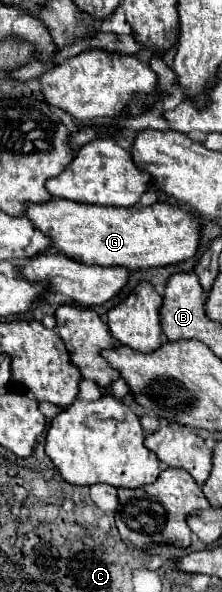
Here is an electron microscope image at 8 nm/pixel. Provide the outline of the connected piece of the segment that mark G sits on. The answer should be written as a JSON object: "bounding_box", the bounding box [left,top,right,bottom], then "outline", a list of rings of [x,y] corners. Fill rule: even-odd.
{"bounding_box":[26,199,198,269],"outline":[[[50,199],[46,203],[30,203],[26,205],[26,217],[32,221],[36,229],[40,229],[50,241],[52,247],[74,259],[82,265],[104,265],[104,267],[126,267],[126,269],[146,269],[146,267],[162,267],[174,265],[190,259],[198,249],[198,221],[192,213],[182,211],[180,207],[172,207],[168,203],[154,203],[150,207],[134,205],[134,207],[98,207],[88,203],[76,203],[70,199]]]}

